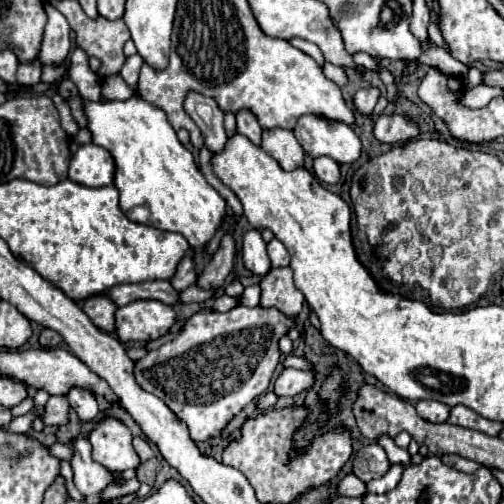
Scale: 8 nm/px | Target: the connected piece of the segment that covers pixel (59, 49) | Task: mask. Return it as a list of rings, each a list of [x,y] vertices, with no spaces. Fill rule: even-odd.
[[[46,3],[46,31],[40,47],[40,61],[42,65],[58,65],[68,57],[70,51],[70,25],[66,17],[50,3]]]

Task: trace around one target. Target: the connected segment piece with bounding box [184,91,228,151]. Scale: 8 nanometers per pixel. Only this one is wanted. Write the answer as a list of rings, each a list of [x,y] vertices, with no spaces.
[[[190,91],[184,99],[184,109],[192,117],[192,121],[200,127],[204,135],[204,145],[210,151],[220,151],[226,145],[226,131],[224,131],[224,113],[218,107],[218,103],[212,97],[206,97],[202,93]]]

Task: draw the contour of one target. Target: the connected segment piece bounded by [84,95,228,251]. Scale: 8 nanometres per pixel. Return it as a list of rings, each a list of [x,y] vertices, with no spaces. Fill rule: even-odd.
[[[134,95],[128,101],[100,101],[84,105],[92,141],[108,149],[116,161],[114,185],[120,191],[120,209],[130,221],[186,237],[194,251],[204,249],[220,229],[226,199],[204,179],[192,153],[178,141],[162,109]]]

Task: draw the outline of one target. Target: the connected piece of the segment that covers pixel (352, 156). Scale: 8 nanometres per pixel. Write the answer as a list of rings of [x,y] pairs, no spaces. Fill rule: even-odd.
[[[314,113],[302,115],[298,119],[294,135],[308,155],[312,157],[326,155],[336,163],[352,163],[360,157],[362,151],[360,139],[350,125],[330,121]]]

